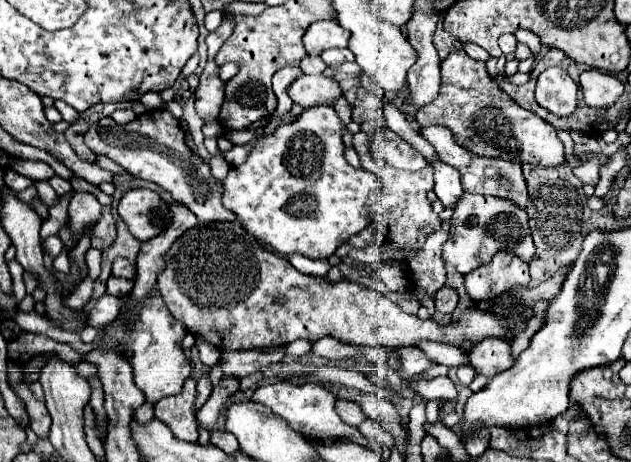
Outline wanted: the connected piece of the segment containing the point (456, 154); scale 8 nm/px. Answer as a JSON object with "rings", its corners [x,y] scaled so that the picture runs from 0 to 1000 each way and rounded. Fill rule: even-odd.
{"rings":[[[674,273],[674,277],[664,277],[664,286],[667,286],[670,299],[677,299],[689,316],[689,325],[693,325],[693,333],[696,333],[696,342],[702,351],[721,359],[731,372],[731,390],[734,390],[737,416],[803,429],[803,433],[823,442],[826,450],[832,450],[838,420],[835,420],[835,394],[832,394],[832,381],[826,372],[826,355],[823,351],[807,351],[807,346],[797,346],[797,342],[756,338],[746,325],[740,325],[737,316],[724,312],[718,286],[712,277],[702,277],[702,273]]]}

